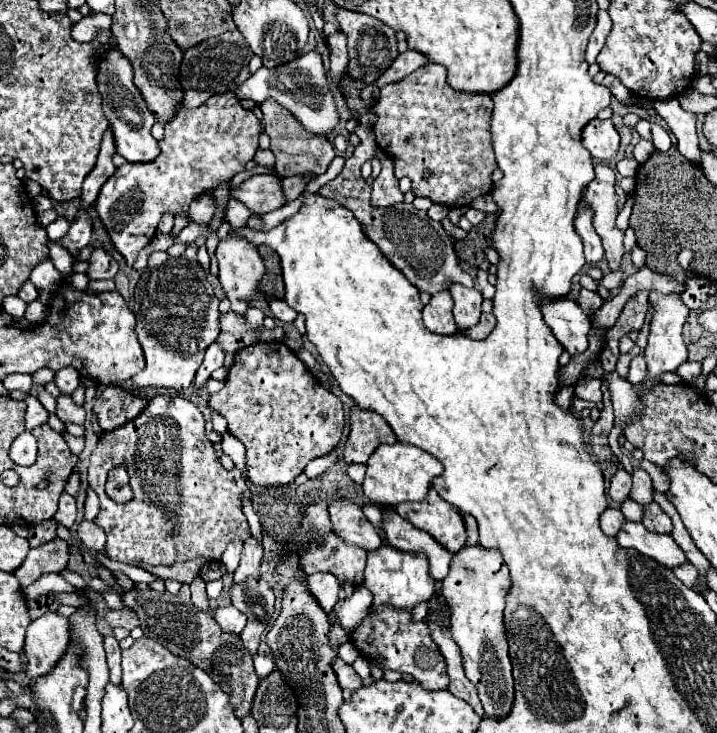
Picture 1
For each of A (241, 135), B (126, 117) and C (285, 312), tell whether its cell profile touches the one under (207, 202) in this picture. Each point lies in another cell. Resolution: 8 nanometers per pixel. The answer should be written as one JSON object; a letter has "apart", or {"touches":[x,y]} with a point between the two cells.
{"A":{"touches":[192,200]},"B":"apart","C":"apart"}

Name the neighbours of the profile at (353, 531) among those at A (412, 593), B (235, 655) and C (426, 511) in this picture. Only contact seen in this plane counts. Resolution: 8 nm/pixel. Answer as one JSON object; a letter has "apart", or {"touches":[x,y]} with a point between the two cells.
{"A":{"touches":[375,548]},"B":"apart","C":"apart"}

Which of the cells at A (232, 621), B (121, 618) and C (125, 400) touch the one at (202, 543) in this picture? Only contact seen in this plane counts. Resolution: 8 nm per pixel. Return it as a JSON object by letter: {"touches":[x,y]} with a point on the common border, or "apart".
{"A":"apart","B":"apart","C":{"touches":[130,420]}}

